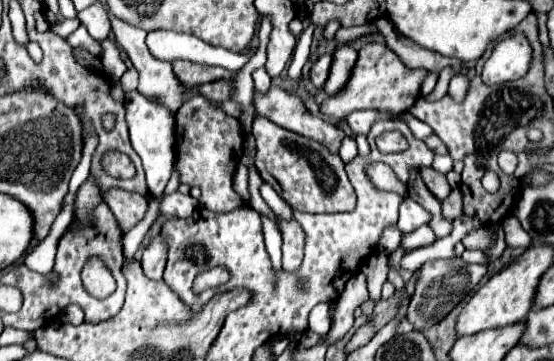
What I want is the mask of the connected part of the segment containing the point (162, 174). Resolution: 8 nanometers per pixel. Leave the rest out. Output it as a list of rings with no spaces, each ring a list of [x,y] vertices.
[[[131,90],[125,92],[125,120],[127,120],[133,150],[143,160],[149,194],[153,198],[159,198],[171,178],[173,162],[175,162],[175,114],[163,110],[161,106],[153,106],[137,90]]]

